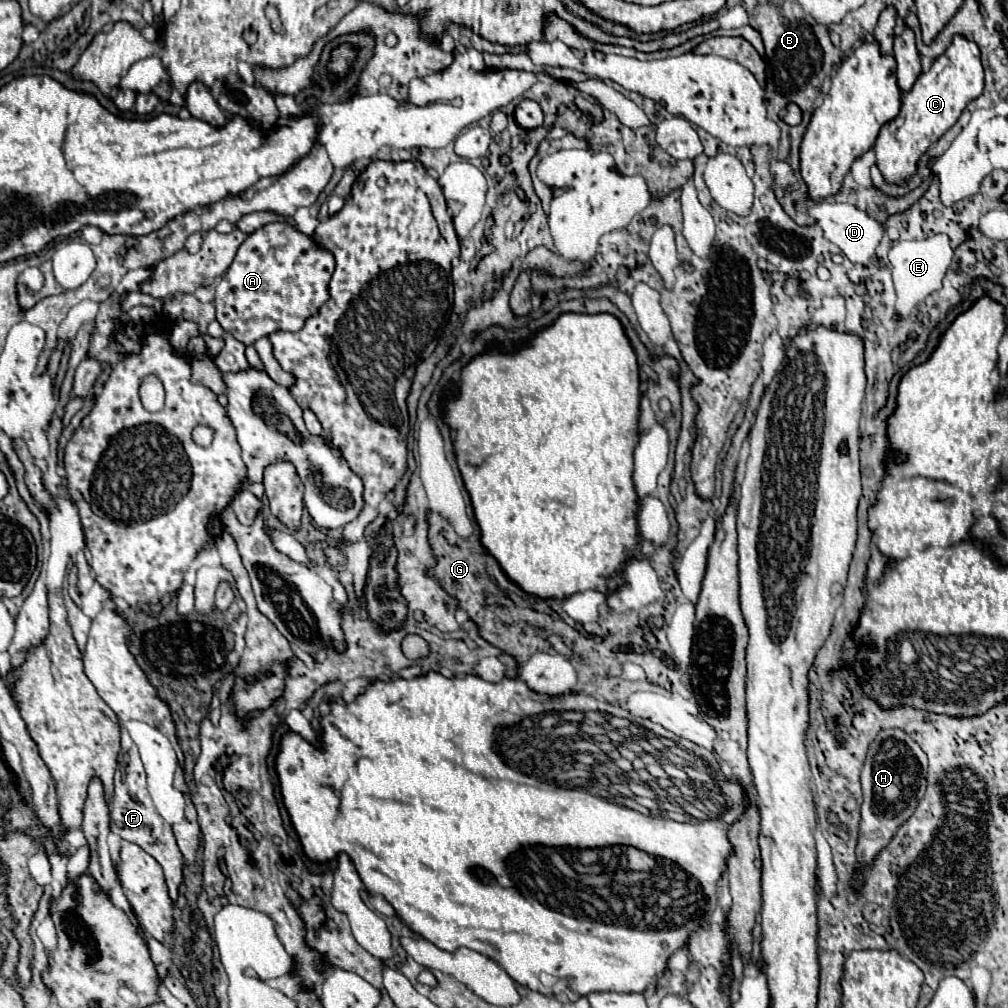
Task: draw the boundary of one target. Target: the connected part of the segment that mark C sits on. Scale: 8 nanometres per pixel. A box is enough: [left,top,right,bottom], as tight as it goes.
[873,35,983,185]

